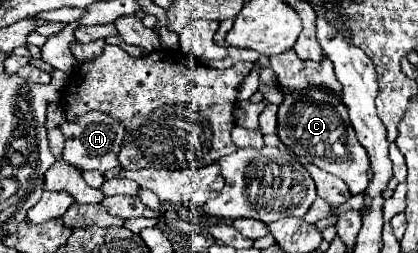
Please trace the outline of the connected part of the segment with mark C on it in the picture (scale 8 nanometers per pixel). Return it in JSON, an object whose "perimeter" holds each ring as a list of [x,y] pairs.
{"perimeter":[[[305,87],[303,91],[283,95],[283,103],[277,111],[277,137],[297,157],[303,157],[319,169],[341,177],[353,195],[367,189],[367,171],[371,169],[369,155],[347,119],[347,105],[333,91],[327,91],[325,87]]]}

